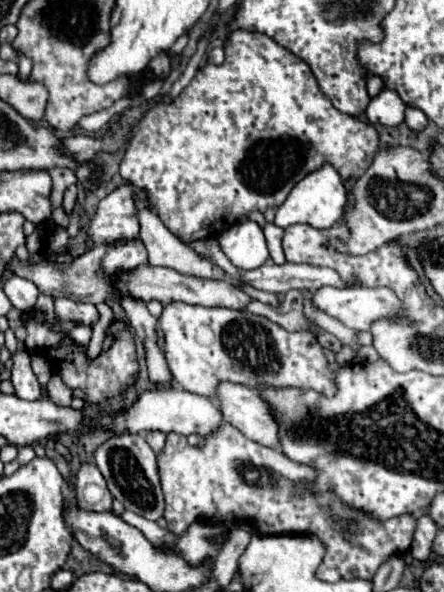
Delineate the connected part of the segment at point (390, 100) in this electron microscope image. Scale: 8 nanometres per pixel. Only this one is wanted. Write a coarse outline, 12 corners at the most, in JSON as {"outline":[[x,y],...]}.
{"outline":[[394,90],[370,100],[372,124],[398,126],[404,102]]}

